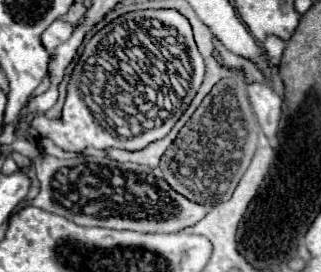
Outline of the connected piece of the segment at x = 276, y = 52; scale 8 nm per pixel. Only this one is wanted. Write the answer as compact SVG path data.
M268 36L266 42L264 42L264 48L266 48L270 60L278 62L280 56L282 56L282 52L284 52L284 40L278 40L276 36Z

